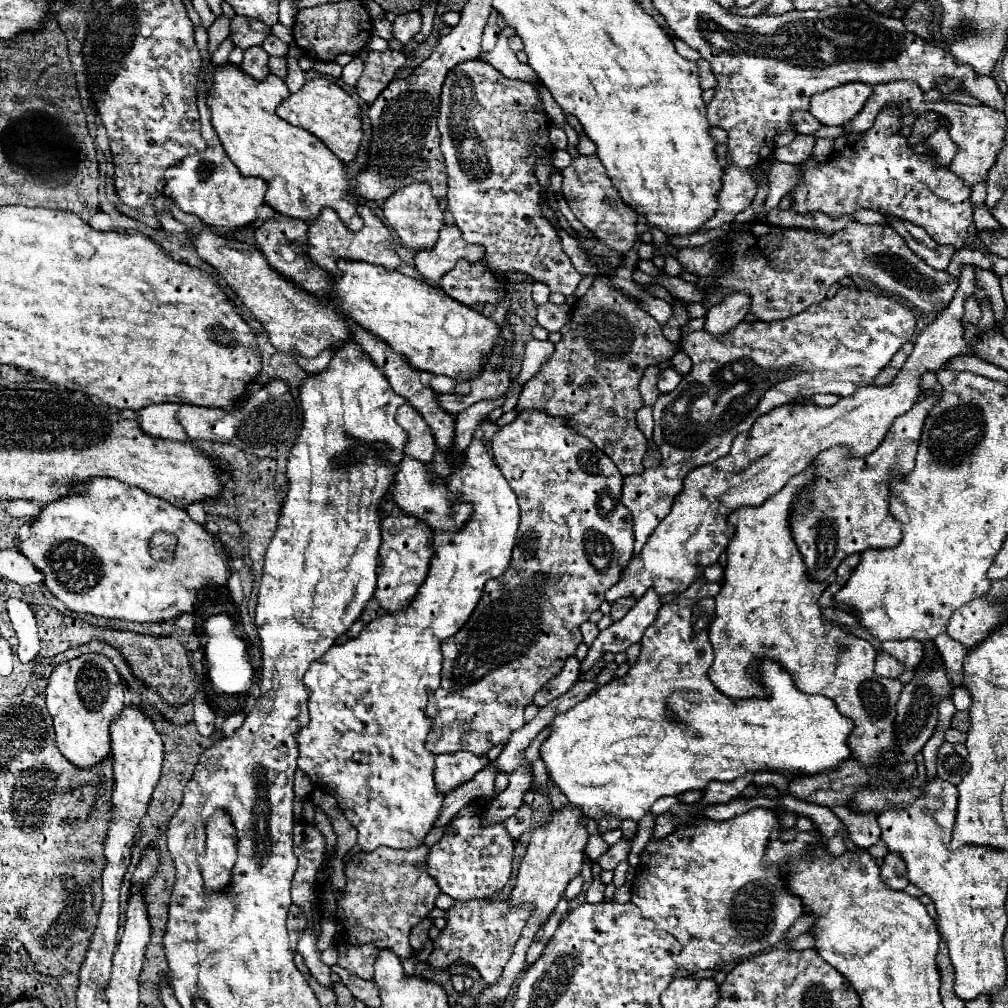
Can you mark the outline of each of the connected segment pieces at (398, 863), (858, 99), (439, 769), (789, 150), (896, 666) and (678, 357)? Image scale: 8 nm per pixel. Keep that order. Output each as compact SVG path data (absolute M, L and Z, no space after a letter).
M428 845L408 851L378 847L372 853L362 851L346 863L346 889L338 905L336 921L336 947L340 953L338 965L342 961L340 967L362 979L372 979L376 953L380 949L388 947L400 957L412 957L412 947L408 943L410 929L428 917L440 895L440 887L426 867L428 855Z
M848 83L812 97L810 113L824 125L846 125L856 117L872 95L872 85Z
M470 751L436 755L436 769L434 769L436 785L440 785L444 789L444 793L448 793L450 789L458 787L460 783L472 779L486 765L488 765L486 757L478 757Z
M796 135L794 141L788 147L778 147L774 153L774 159L784 161L784 163L796 163L800 165L800 161L806 161L808 157L812 157L816 145L816 137L814 135Z
M878 651L878 659L876 659L876 673L878 675L896 679L902 671L904 671L902 665L894 657L888 657L884 651Z
M678 351L670 360L670 367L681 375L686 375L692 368L692 361L685 352Z

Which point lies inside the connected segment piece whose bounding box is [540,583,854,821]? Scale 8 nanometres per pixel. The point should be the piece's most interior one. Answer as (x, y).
(637, 739)

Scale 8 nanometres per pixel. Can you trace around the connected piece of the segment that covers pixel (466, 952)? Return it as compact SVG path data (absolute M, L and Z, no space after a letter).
M492 899L492 901L456 901L452 909L448 909L448 925L442 929L442 935L438 939L434 939L434 949L430 953L430 963L434 967L450 967L454 961L460 961L460 963L472 963L482 979L486 983L496 983L502 975L502 969L508 961L508 957L512 955L512 949L520 937L520 931L522 927L526 925L528 917L530 917L530 911L528 905L526 907L510 907L506 901L498 901L498 899Z

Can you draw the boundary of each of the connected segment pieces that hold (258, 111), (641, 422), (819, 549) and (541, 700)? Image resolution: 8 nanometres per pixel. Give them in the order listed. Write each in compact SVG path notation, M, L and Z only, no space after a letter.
M230 61L226 65L214 65L206 105L224 151L242 175L268 181L266 205L274 211L306 221L316 219L324 207L332 207L348 229L360 231L362 221L356 213L358 199L348 183L344 163L318 137L276 115L276 107L288 93L286 83L272 73L258 81Z
M644 406L637 412L636 417L639 429L648 440L651 440L654 430L652 408Z
M926 371L920 381L920 397L914 407L894 421L880 447L866 457L850 457L846 445L822 451L812 463L818 467L818 481L798 495L792 505L792 535L806 561L808 575L816 581L828 579L840 561L850 553L894 547L902 539L900 521L890 513L890 479L904 477L914 469L914 457L922 425L930 409L940 401L942 387L936 371Z
M572 655L572 657L568 657L568 661L564 663L562 671L560 671L556 677L552 677L552 681L548 681L548 685L542 687L542 691L536 693L534 703L536 703L538 707L544 707L544 705L548 705L550 701L558 699L560 695L564 695L564 693L578 681L578 675L580 675L580 661L578 661L578 657Z

